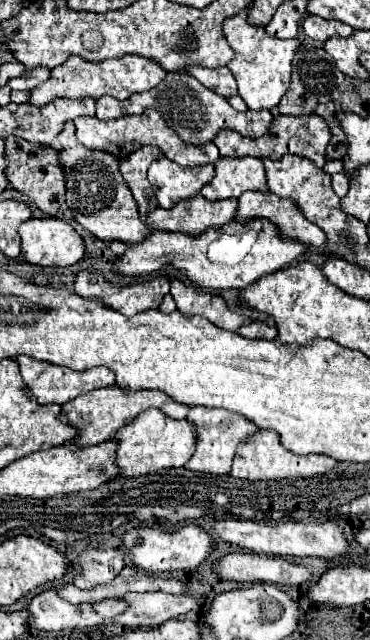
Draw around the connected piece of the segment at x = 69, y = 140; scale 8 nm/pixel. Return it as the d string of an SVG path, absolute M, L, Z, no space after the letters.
M74 122L66 124L66 128L58 134L58 142L58 164L66 176L66 204L72 218L104 242L120 240L124 244L136 244L136 240L144 240L150 230L146 230L144 220L138 216L138 206L134 204L132 192L118 168L120 160L108 152L90 150L84 144L78 144Z

